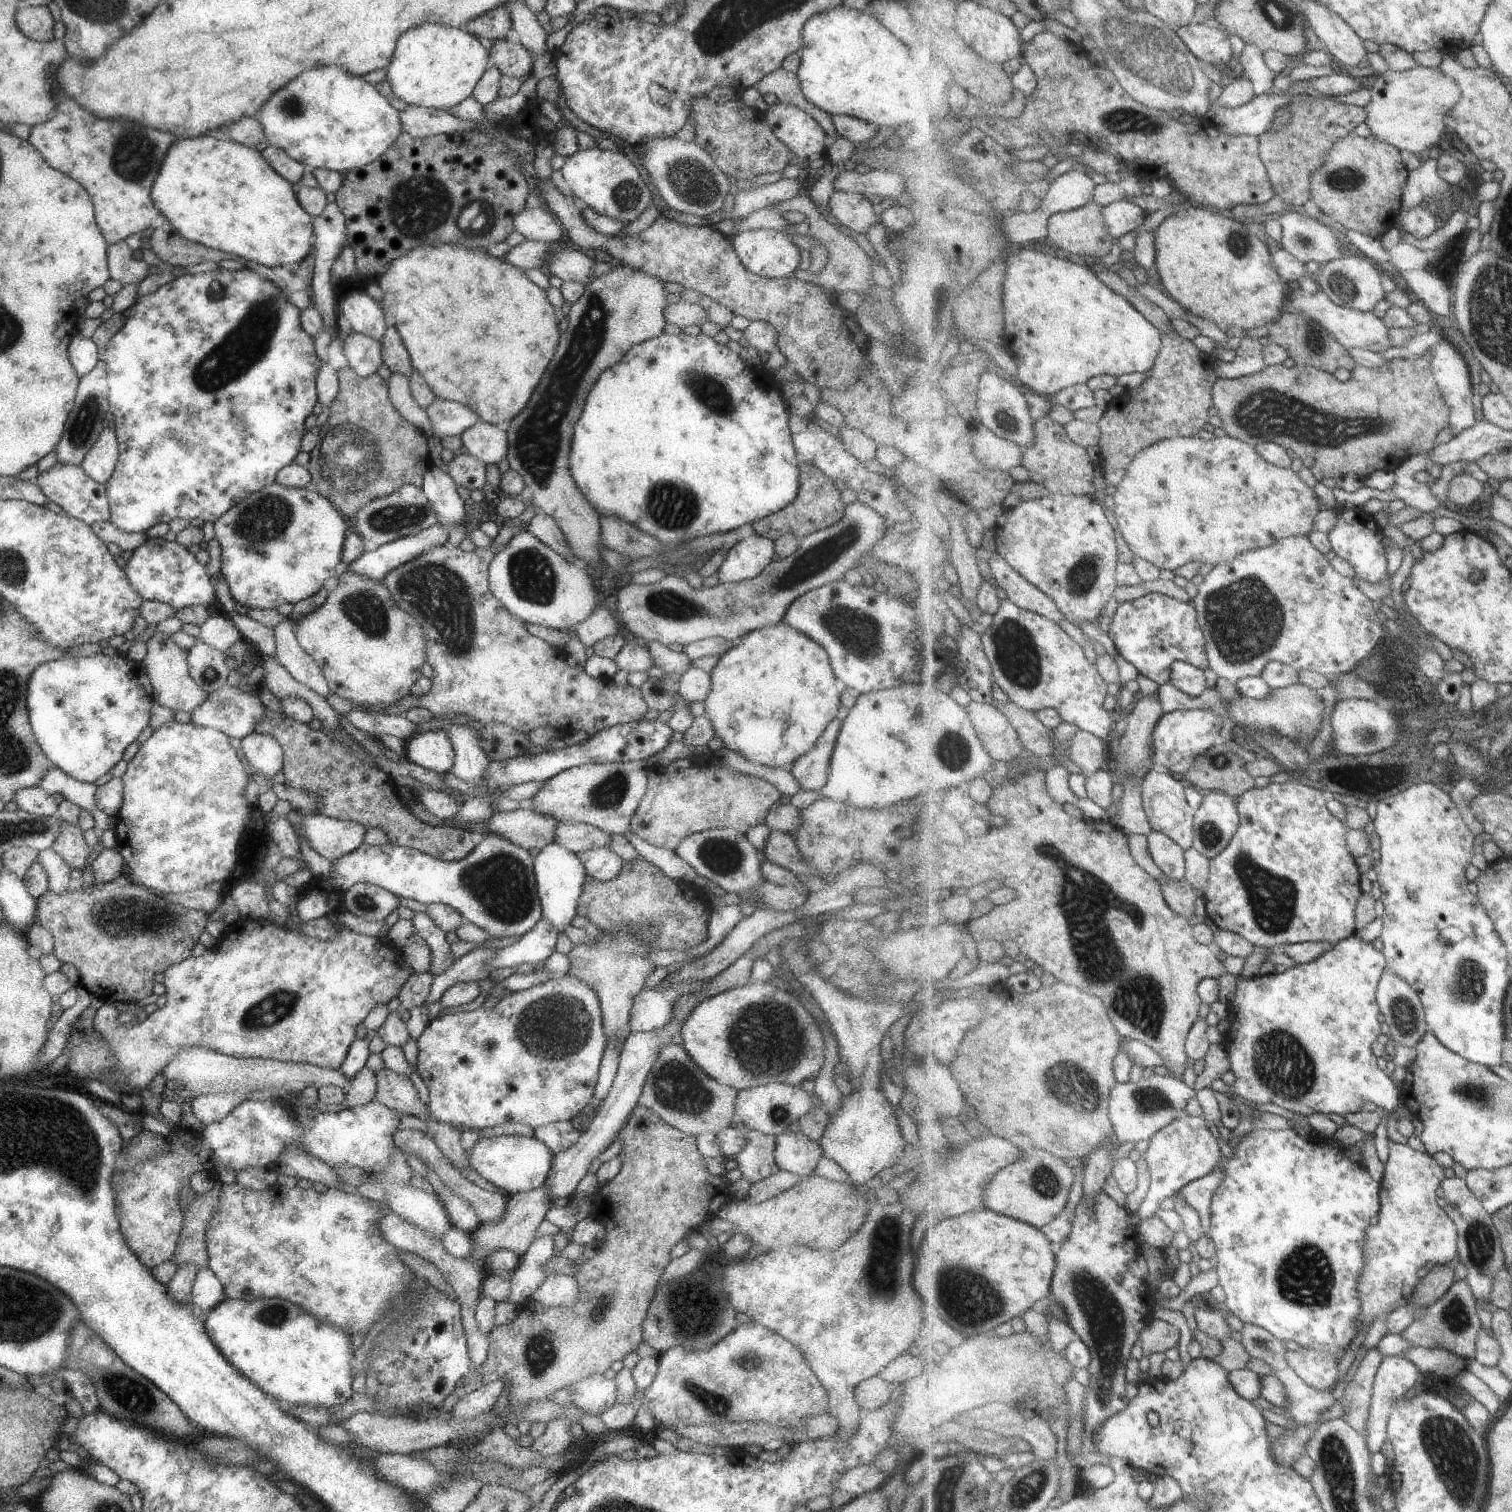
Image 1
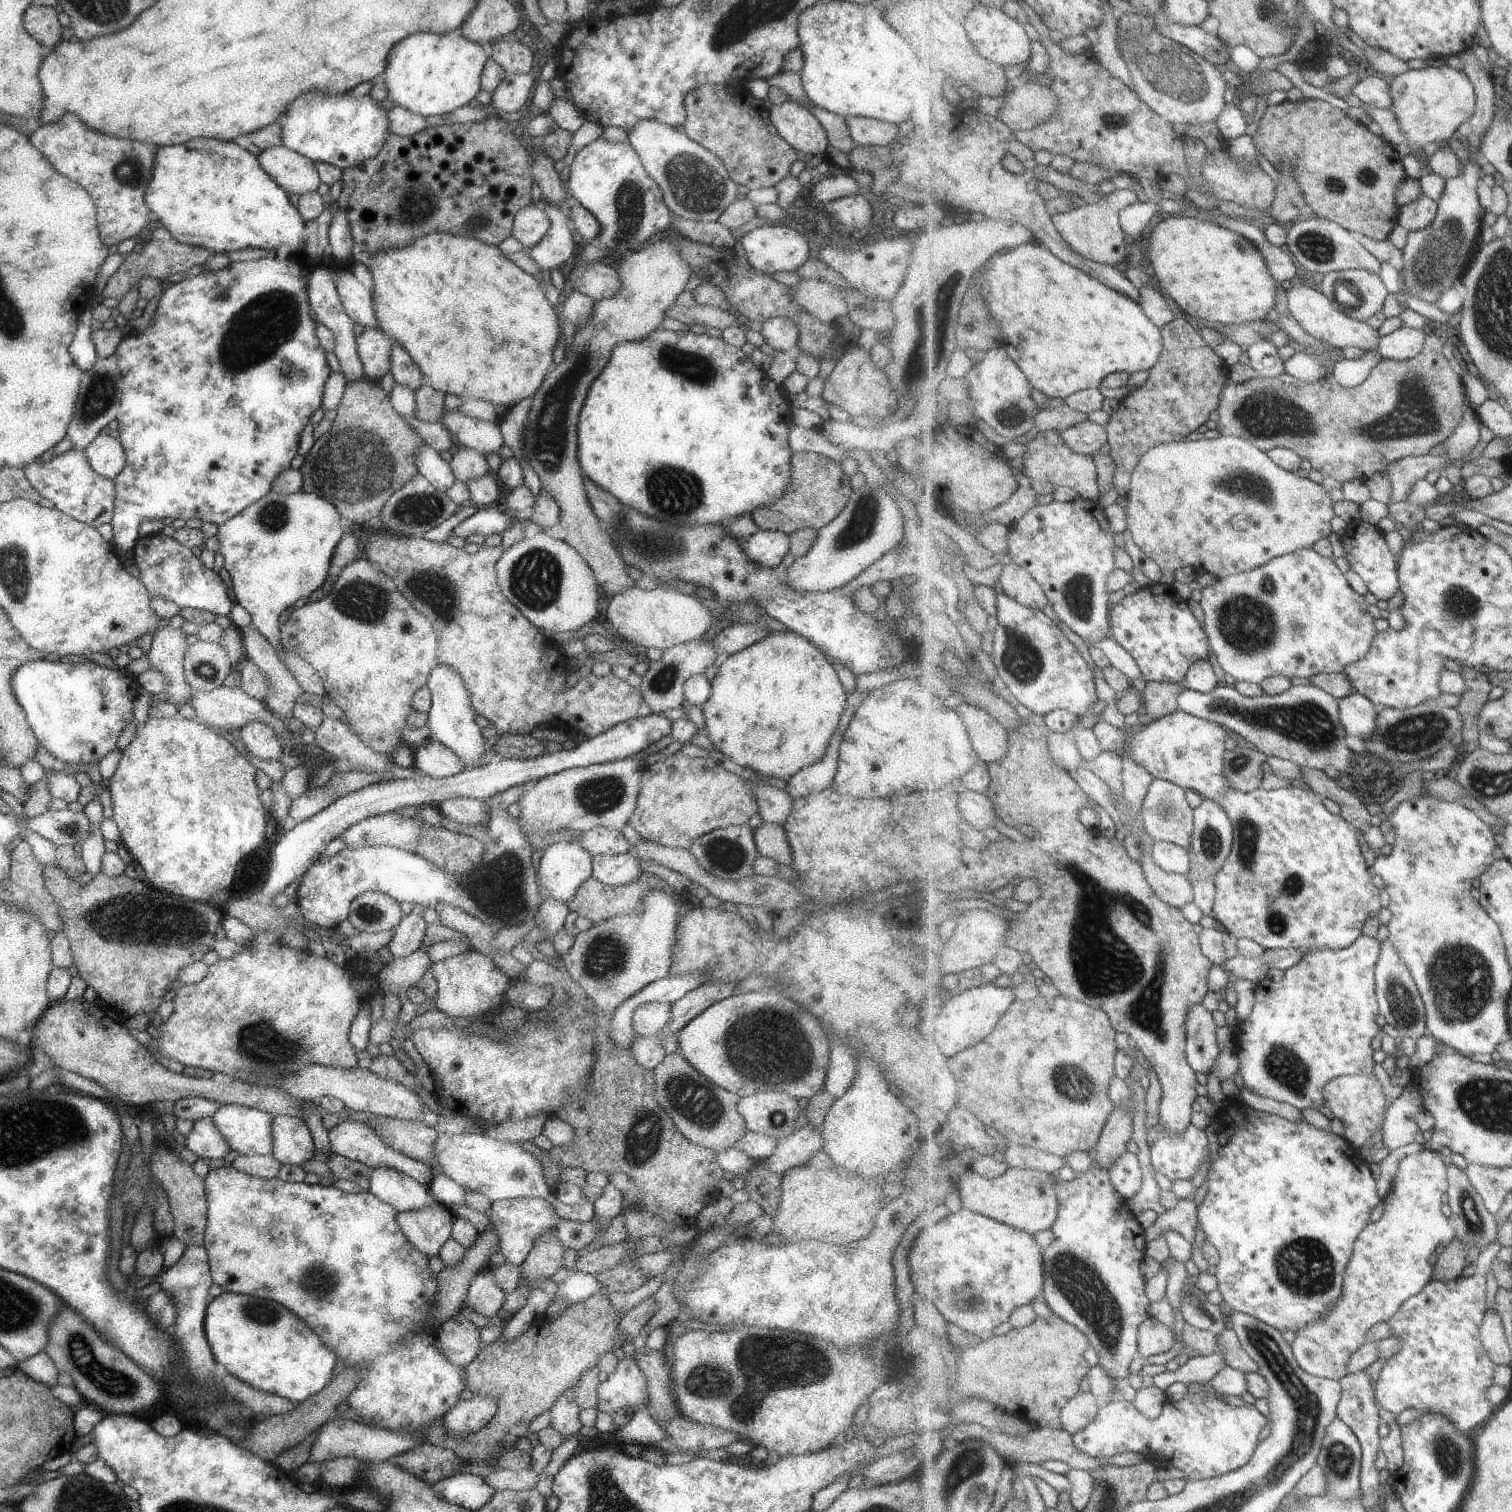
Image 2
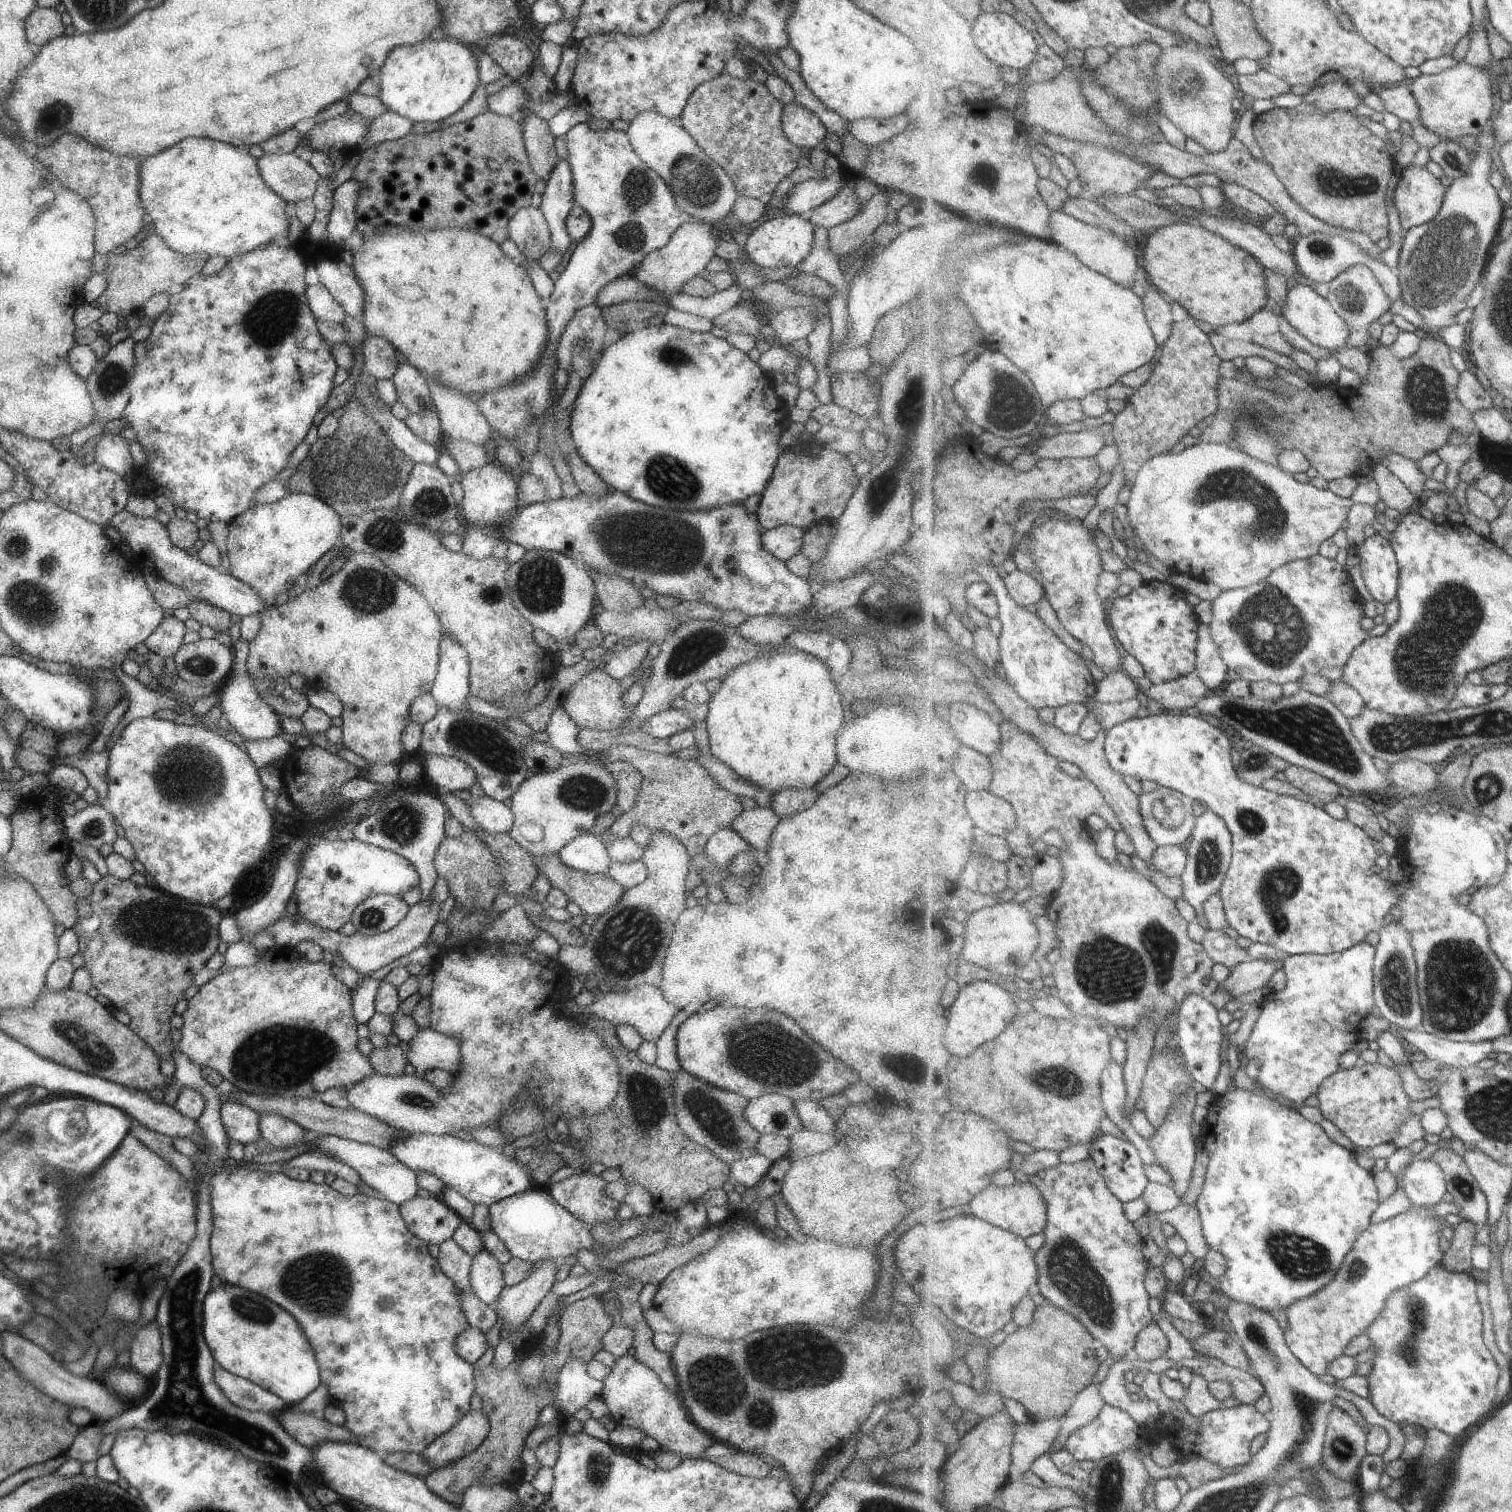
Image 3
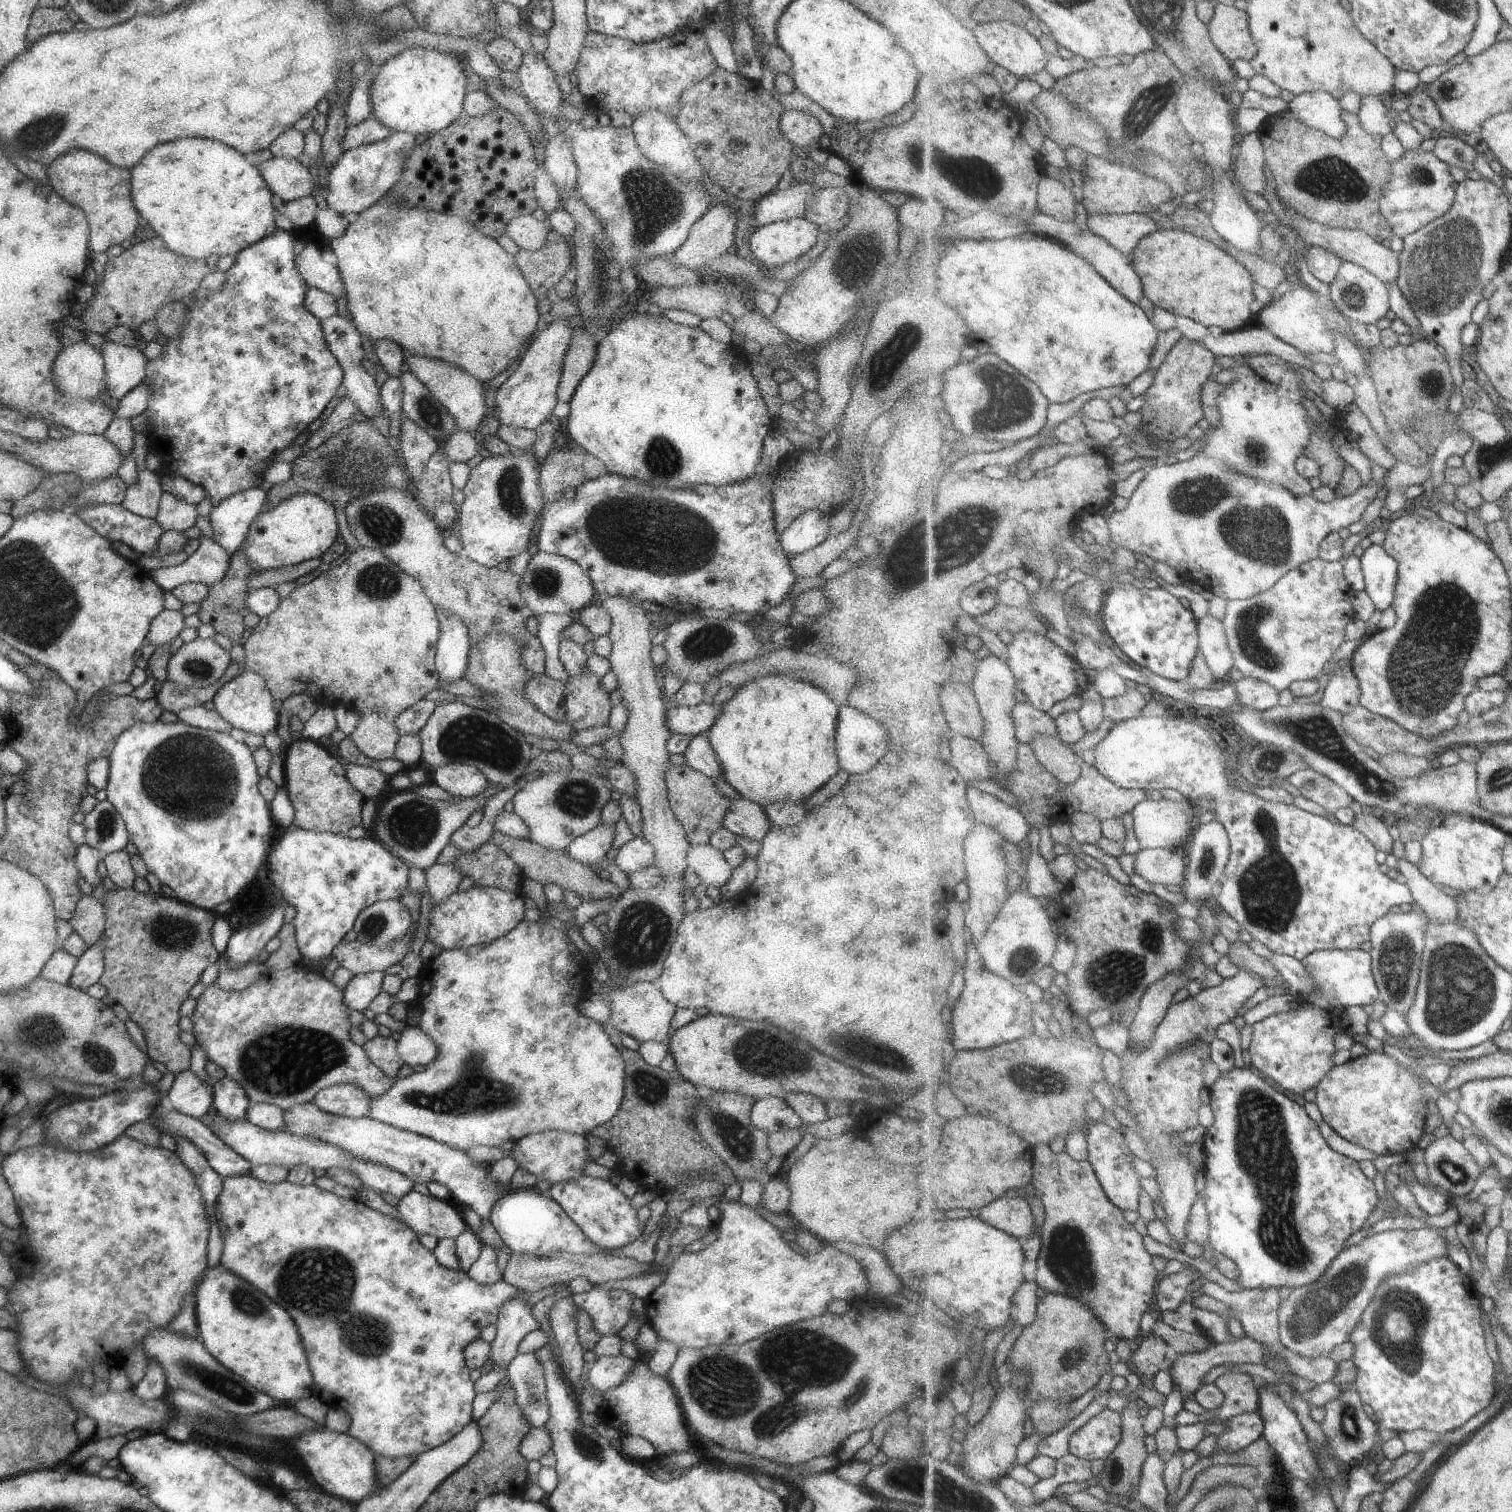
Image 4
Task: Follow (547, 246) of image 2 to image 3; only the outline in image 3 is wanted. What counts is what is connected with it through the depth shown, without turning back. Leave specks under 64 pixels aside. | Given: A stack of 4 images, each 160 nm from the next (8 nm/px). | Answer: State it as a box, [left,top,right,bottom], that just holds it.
[538,158,574,254]

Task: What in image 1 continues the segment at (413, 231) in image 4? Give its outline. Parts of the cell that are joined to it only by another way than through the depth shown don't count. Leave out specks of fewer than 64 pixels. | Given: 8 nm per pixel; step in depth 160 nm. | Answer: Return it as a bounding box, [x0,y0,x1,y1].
[377,244,560,427]

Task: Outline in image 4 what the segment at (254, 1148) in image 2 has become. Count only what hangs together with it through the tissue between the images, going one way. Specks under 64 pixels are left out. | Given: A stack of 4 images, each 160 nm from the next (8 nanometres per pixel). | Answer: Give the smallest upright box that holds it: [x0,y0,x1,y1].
[212,1074,251,1119]

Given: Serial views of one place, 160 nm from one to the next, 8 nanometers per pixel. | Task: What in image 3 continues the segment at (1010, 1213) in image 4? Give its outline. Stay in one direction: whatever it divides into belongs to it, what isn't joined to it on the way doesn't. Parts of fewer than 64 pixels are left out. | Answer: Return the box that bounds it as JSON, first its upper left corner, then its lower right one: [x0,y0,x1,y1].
[971,1184,1048,1240]

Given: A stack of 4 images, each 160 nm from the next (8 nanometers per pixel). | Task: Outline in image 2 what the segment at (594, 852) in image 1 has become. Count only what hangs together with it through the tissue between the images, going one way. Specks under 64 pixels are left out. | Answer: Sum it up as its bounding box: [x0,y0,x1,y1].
[592,851,644,887]

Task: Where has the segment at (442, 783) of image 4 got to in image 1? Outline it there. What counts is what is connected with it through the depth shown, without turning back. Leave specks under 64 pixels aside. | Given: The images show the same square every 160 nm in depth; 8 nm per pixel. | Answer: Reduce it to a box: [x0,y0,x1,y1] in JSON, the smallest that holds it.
[403,731,454,775]

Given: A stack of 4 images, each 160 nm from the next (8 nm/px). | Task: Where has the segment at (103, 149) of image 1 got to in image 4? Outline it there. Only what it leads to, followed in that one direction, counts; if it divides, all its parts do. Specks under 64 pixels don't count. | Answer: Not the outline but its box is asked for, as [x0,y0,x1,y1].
[45,149,138,252]

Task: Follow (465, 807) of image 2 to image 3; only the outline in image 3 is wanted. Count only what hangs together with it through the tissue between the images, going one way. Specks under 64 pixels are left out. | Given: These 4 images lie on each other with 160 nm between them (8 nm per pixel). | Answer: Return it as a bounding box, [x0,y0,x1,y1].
[467,795,514,833]

